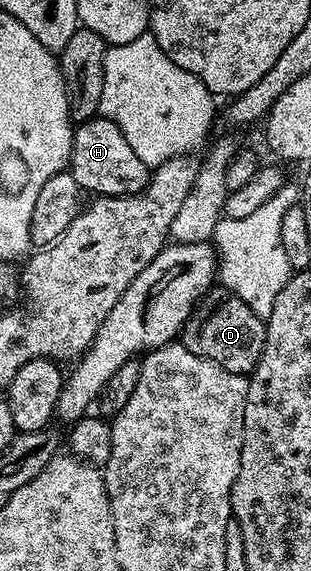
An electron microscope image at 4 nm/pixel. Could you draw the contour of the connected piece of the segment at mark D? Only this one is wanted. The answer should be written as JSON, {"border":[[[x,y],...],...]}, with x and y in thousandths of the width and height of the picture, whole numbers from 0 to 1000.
{"border":[[[688,503],[637,527],[633,536],[621,539],[617,552],[601,559],[595,571],[582,574],[579,602],[595,604],[601,615],[614,615],[614,622],[640,622],[746,653],[797,657],[814,651],[814,644],[833,636],[833,622],[846,622],[852,562],[781,524],[746,517],[711,520],[707,511],[714,513],[707,504]]]}

